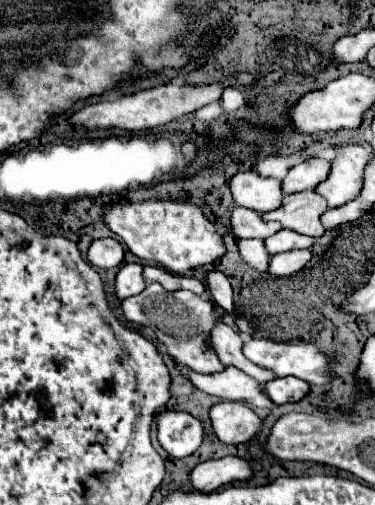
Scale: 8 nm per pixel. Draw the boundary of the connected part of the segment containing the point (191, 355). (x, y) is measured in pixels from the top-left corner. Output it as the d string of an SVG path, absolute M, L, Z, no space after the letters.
M149 283L147 289L139 295L123 299L123 313L131 323L153 327L157 339L167 347L171 359L177 365L189 367L195 373L211 375L225 369L211 345L211 329L217 325L217 315L211 301L203 301L191 291L165 291L159 283Z

